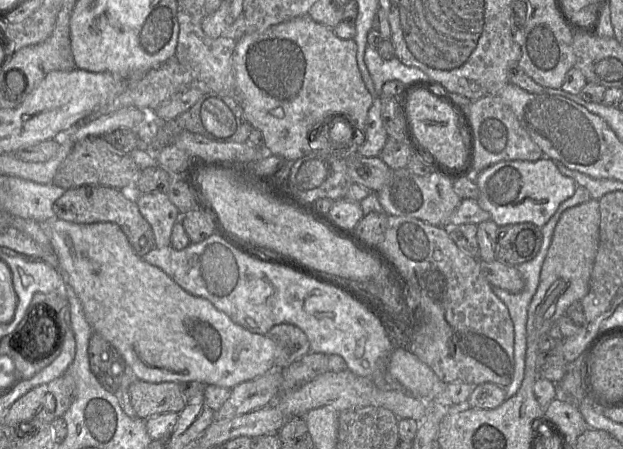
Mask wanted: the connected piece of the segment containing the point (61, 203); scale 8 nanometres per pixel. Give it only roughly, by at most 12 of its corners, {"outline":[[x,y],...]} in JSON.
{"outline":[[71,188],[59,219],[111,222],[141,257],[156,248],[133,189]]}

